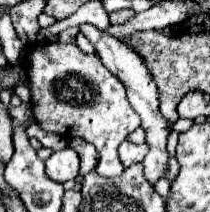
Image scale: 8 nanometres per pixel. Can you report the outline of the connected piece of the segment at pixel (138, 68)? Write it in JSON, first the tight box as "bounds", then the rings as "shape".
{"bounds":[80,24,172,184],"shape":[[[82,24],[82,26],[80,26],[80,32],[94,44],[96,54],[102,58],[104,66],[106,66],[112,74],[116,74],[116,76],[120,78],[120,82],[126,86],[128,100],[130,100],[132,108],[134,108],[134,110],[140,114],[140,118],[142,118],[142,124],[140,124],[140,126],[144,128],[144,132],[146,132],[146,144],[150,146],[150,152],[148,152],[146,158],[142,160],[142,166],[144,166],[144,176],[148,178],[150,184],[154,184],[156,180],[164,178],[164,170],[166,170],[166,162],[168,162],[166,138],[168,138],[168,134],[170,134],[170,130],[172,130],[172,124],[168,124],[168,122],[164,120],[164,116],[160,114],[160,110],[158,110],[158,104],[160,104],[158,86],[156,86],[156,82],[152,80],[152,74],[148,72],[148,68],[146,68],[142,56],[140,56],[134,48],[130,48],[128,44],[124,44],[124,42],[120,42],[120,40],[108,36],[108,34],[102,34],[102,32],[100,32],[96,26],[92,26],[92,24]]]}

